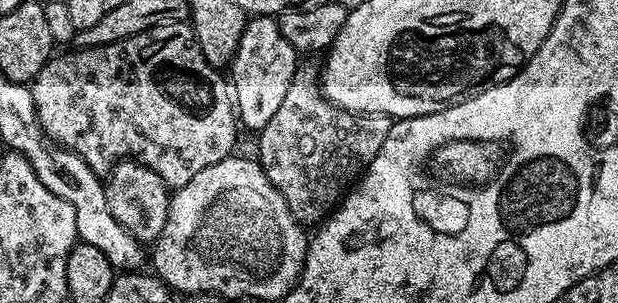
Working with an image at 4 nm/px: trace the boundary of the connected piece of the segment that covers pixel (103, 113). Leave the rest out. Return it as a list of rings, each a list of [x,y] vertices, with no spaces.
[[[189,23],[159,25],[139,33],[135,37],[127,37],[123,41],[115,41],[98,47],[77,47],[69,50],[73,51],[67,52],[66,55],[54,54],[31,81],[32,110],[35,112],[35,118],[37,117],[41,122],[42,129],[64,150],[73,150],[73,135],[85,135],[85,147],[105,147],[105,131],[109,131],[109,135],[113,135],[113,139],[117,139],[117,147],[128,147],[129,150],[133,147],[141,147],[141,143],[145,143],[145,135],[149,135],[149,127],[145,127],[145,123],[141,123],[141,119],[133,119],[133,115],[157,115],[157,151],[149,151],[149,162],[145,166],[157,163],[157,169],[154,172],[167,188],[176,189],[187,185],[187,181],[191,181],[191,177],[195,177],[195,173],[207,169],[207,165],[215,165],[220,159],[230,158],[232,151],[229,150],[236,145],[237,131],[239,132],[239,119],[235,114],[235,99],[231,94],[231,87],[226,76],[224,79],[221,76],[224,74],[218,68],[212,67],[207,61],[207,57],[203,57],[203,53],[199,49],[199,41]]]

